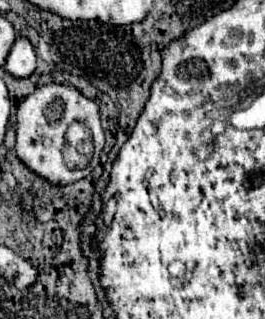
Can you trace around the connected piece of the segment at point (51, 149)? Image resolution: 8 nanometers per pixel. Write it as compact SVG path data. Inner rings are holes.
M48 84L40 86L36 92L32 92L16 110L16 154L22 164L26 164L34 174L46 176L46 180L54 186L66 186L76 180L82 180L90 174L90 170L98 164L98 156L104 148L104 130L100 126L100 114L98 106L84 98L76 88L62 86L62 84ZM72 122L84 122L94 138L96 150L94 160L82 168L82 170L70 170L66 168L62 160L62 144L64 144L64 132Z

